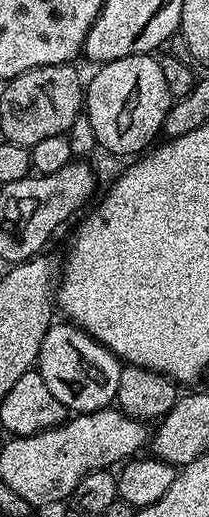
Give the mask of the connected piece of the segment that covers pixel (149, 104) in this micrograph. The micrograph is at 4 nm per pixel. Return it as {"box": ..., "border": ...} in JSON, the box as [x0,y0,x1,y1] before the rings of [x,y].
{"box":[85,54,173,156],"border":[[[154,54],[130,55],[104,63],[85,87],[85,114],[93,125],[95,142],[115,155],[138,156],[156,142],[173,102],[159,59]]]}

